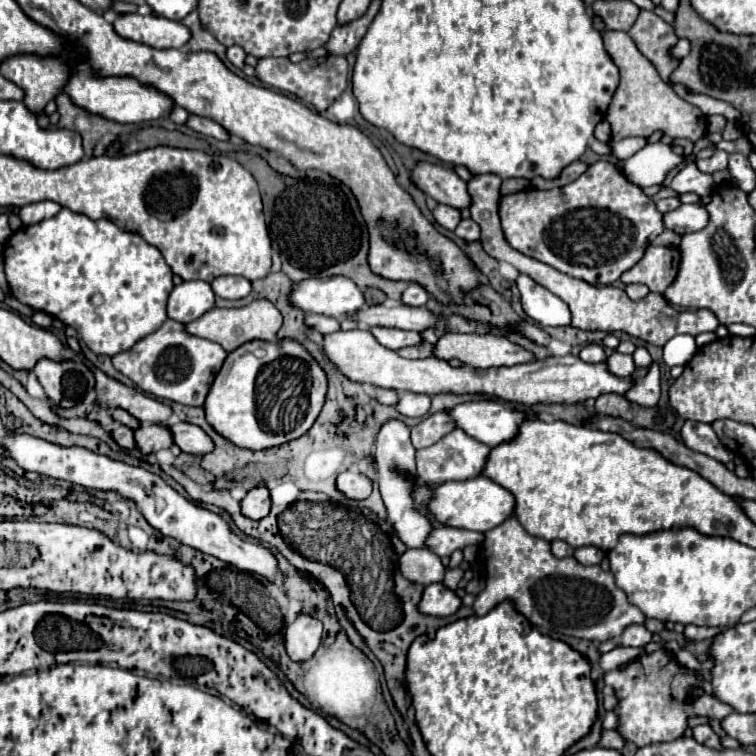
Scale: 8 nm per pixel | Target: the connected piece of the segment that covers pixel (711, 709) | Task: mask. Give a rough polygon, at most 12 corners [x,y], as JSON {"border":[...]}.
{"border":[[659,650],[605,674],[621,698],[617,730],[637,746],[677,740],[689,716],[723,720],[693,702],[675,658]]}

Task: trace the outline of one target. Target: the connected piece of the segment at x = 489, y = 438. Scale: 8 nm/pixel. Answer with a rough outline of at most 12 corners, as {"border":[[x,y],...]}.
{"border":[[491,400],[457,404],[461,430],[491,448],[511,442],[527,418]]}

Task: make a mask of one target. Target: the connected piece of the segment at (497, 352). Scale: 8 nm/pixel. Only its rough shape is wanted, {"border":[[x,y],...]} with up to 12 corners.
{"border":[[443,334],[441,360],[517,366],[533,352],[493,334]]}

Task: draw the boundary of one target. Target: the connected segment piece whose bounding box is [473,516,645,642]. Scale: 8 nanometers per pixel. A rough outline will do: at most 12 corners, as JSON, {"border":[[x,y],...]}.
{"border":[[515,516],[485,532],[477,616],[503,600],[593,642],[645,614],[611,572],[555,558]]}

